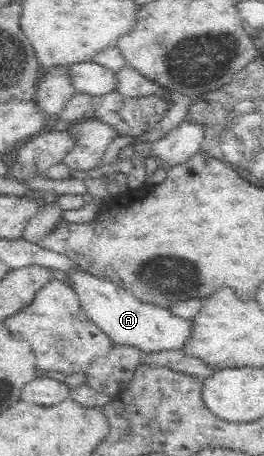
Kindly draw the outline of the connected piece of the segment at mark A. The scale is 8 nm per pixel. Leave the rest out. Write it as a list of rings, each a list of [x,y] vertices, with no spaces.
[[[88,271],[70,273],[68,285],[71,285],[81,298],[82,310],[98,327],[108,335],[116,346],[132,346],[144,353],[179,351],[187,347],[194,335],[194,320],[177,317],[168,309],[139,301],[126,289],[114,282],[98,278]]]

